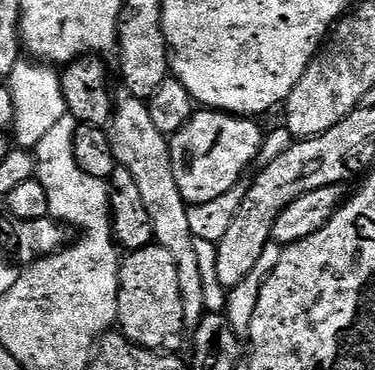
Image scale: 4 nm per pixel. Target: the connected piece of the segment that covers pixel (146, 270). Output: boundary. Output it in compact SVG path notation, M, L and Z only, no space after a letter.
M158 245L142 247L140 251L130 252L120 262L117 309L119 310L117 323L121 333L135 346L160 353L175 353L180 350L178 347L182 343L184 346L185 339L182 339L182 335L185 333L185 312L182 309L181 286L178 280L177 263L169 250Z

